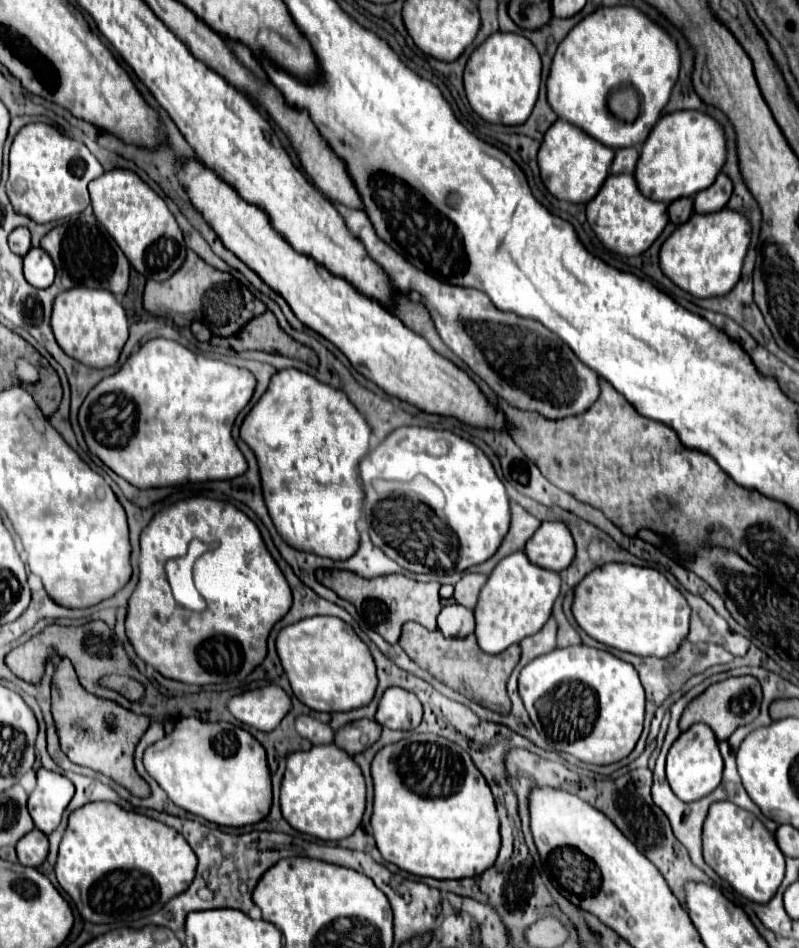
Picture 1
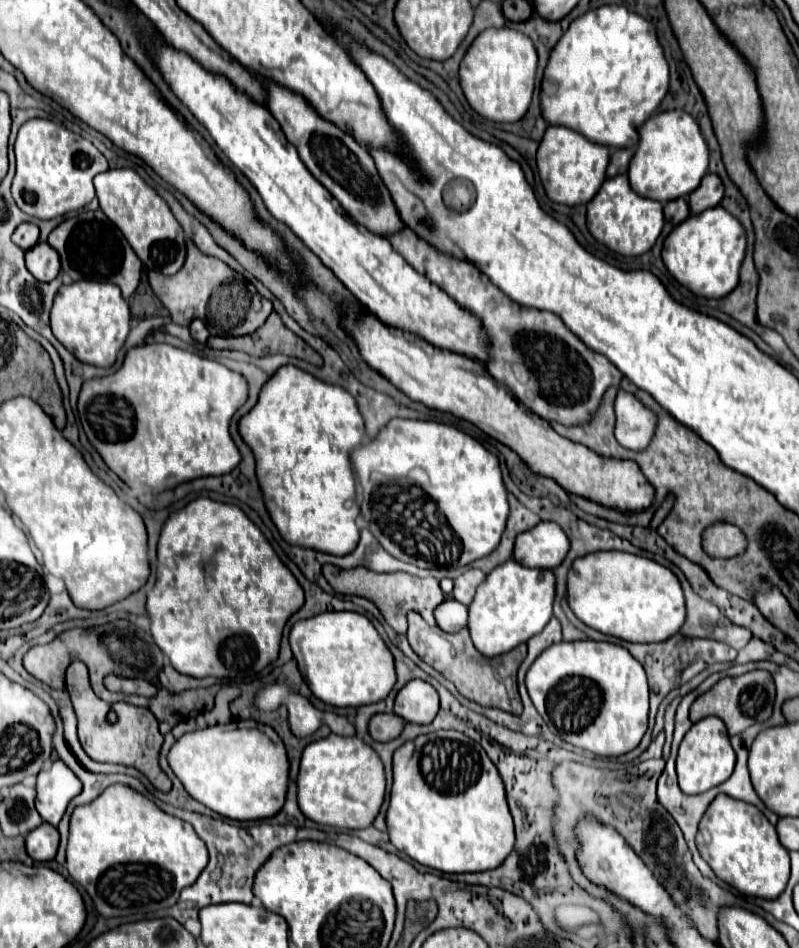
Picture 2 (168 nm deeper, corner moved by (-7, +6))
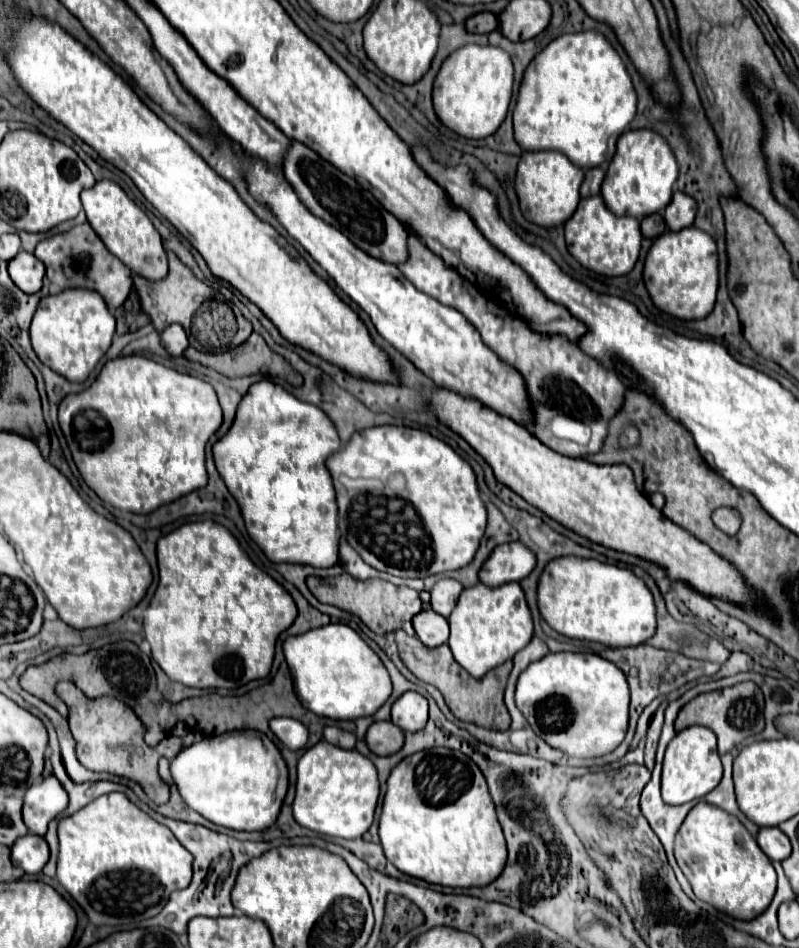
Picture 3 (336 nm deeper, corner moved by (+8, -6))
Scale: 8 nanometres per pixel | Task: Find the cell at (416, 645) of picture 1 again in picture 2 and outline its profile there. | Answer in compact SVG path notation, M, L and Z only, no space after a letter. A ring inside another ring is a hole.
M418 613L408 615L408 641L414 653L434 669L438 669L448 681L456 685L460 695L466 699L482 705L482 707L494 707L508 713L522 713L522 701L516 687L516 671L518 665L526 657L526 645L518 645L516 649L500 655L500 657L484 657L476 651L476 647L470 641L470 635L466 629L460 633L444 633L438 627L430 627L424 623L424 619Z

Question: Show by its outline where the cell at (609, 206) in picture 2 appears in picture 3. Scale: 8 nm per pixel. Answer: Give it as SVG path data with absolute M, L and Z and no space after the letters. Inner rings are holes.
M601 195L587 197L579 201L577 211L573 217L565 223L565 241L569 253L587 269L607 275L607 277L617 277L625 275L633 269L639 249L641 249L641 231L639 231L639 219L631 215L615 215L607 209L605 201Z

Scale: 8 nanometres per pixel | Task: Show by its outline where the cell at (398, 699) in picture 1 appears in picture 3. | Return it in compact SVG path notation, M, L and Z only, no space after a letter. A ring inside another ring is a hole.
M417 691L403 693L391 707L391 721L403 731L419 731L427 723L427 699Z

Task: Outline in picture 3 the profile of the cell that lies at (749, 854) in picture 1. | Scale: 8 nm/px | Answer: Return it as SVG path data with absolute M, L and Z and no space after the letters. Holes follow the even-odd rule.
M699 801L685 817L675 839L675 859L689 879L693 893L735 919L761 915L775 895L777 877L773 863L759 849L755 837L735 815L705 801Z

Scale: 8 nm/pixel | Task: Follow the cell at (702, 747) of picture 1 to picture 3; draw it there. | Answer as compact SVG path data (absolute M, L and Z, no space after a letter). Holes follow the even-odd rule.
M701 725L687 727L685 731L679 731L675 735L675 739L667 745L665 751L663 781L661 781L663 801L669 805L683 805L693 799L701 799L719 785L721 775L723 775L723 767L717 753L717 739L713 731Z

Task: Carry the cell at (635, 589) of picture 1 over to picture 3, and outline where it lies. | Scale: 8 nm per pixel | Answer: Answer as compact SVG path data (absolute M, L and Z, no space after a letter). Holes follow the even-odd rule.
M553 559L537 587L539 611L557 633L571 639L597 641L607 647L637 647L647 643L657 629L653 593L629 569L619 569L597 559Z

